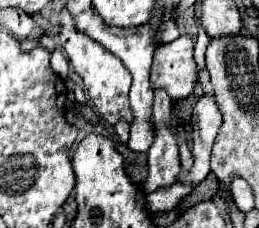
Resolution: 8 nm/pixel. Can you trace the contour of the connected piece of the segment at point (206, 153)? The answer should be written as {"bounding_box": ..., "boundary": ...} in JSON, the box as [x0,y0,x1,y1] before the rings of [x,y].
{"bounding_box":[179,95,221,183],"boundary":[[[203,95],[195,109],[193,109],[193,117],[191,117],[191,135],[193,135],[193,171],[185,173],[181,171],[179,181],[185,183],[201,183],[207,175],[209,175],[209,159],[211,159],[211,149],[215,143],[215,137],[219,133],[221,127],[221,113],[219,107],[215,103],[215,97]]]}

